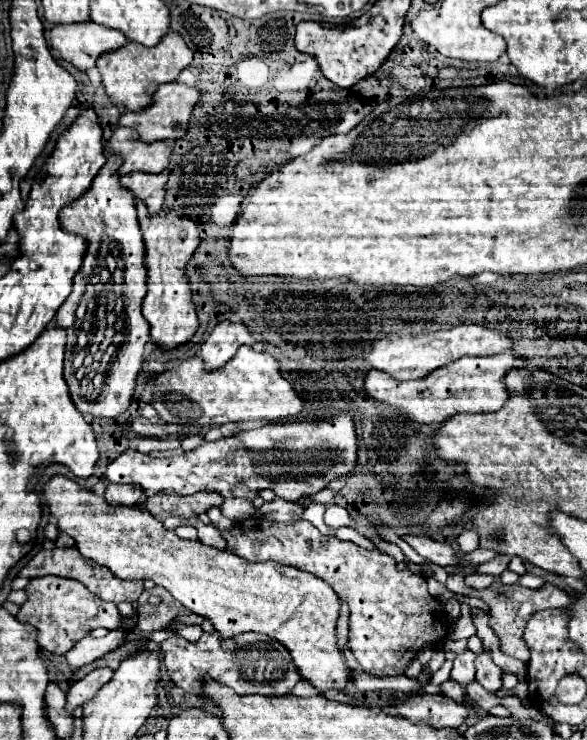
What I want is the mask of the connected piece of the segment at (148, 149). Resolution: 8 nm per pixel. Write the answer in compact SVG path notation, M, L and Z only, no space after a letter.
M117 127L111 135L111 139L105 141L105 155L121 155L123 165L119 167L119 173L159 173L169 165L169 153L171 149L163 141L155 143L143 143L133 129Z

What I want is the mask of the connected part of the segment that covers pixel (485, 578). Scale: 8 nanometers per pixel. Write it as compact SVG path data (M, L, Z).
M469 573L469 575L465 575L465 585L473 587L473 589L489 587L495 581L497 581L497 577L493 577L493 575L483 575L483 573Z

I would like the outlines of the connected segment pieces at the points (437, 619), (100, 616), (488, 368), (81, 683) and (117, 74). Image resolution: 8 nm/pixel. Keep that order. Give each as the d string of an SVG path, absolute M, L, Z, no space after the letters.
M245 519L221 531L227 551L251 561L279 561L309 571L335 589L341 601L349 603L349 649L363 671L379 677L403 675L425 643L439 643L449 631L443 605L427 591L423 575L395 569L395 559L381 551L367 551L351 541L321 535L309 521L273 523Z
M55 575L35 577L25 587L25 593L27 601L21 605L17 619L21 623L31 623L37 629L37 645L53 655L65 655L79 639L87 637L97 627L115 629L121 625L117 605L99 599L75 579Z
M505 351L489 357L461 357L449 367L435 369L425 379L395 381L383 371L367 371L365 391L379 403L403 409L411 421L437 425L455 413L487 413L497 411L507 401L507 387L503 375L513 367L525 367L525 359L513 351Z
M101 667L101 669L93 669L89 675L85 675L83 679L75 681L69 691L67 691L67 705L65 705L65 711L69 715L73 715L73 711L91 701L91 697L95 697L95 693L113 677L113 671L109 667Z
M169 29L155 47L143 47L141 43L129 41L127 45L115 51L107 51L99 55L97 67L101 71L101 79L103 79L105 91L111 97L111 101L115 105L123 105L125 109L141 111L143 107L151 103L155 87L159 87L161 83L175 81L177 75L187 65L191 65L191 61L193 61L193 51L187 47L187 43L177 31Z

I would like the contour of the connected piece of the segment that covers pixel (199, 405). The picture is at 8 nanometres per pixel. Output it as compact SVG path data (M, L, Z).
M249 345L239 347L237 355L217 371L205 371L203 359L193 355L179 367L155 375L147 385L153 389L153 395L177 395L177 399L171 399L169 403L171 409L155 409L167 423L191 423L203 415L217 425L229 421L279 421L297 415L303 407L291 383L283 379L277 359L265 351L255 351Z

